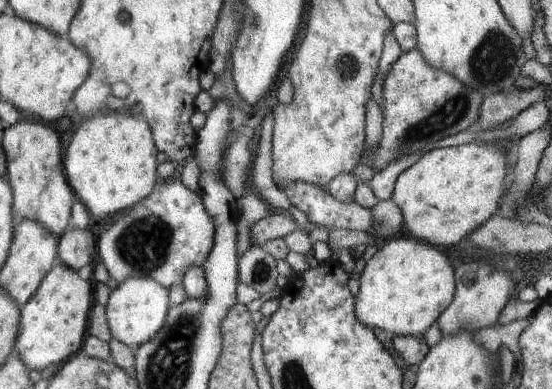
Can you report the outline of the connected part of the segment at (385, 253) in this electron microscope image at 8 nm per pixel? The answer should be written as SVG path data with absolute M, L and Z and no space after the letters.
M398 235L384 244L382 249L366 262L359 280L359 292L355 297L355 318L372 331L383 329L394 336L423 336L453 300L455 276L445 251L408 235Z

